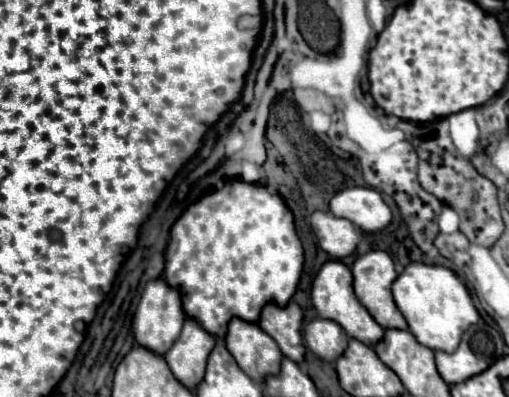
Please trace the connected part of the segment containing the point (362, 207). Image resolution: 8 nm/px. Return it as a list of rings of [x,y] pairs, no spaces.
[[[353,186],[337,192],[329,202],[331,214],[351,220],[365,232],[377,232],[391,220],[391,210],[383,202],[381,192],[367,186]]]

